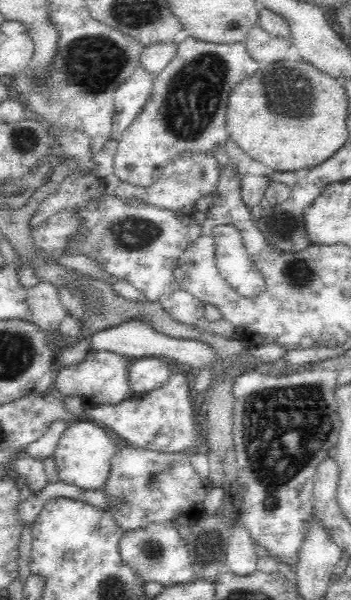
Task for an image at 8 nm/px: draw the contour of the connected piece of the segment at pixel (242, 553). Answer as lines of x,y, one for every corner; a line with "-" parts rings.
241,524
230,532
227,551
225,554
224,570
238,576
248,576
257,571
258,557
252,548
250,535

